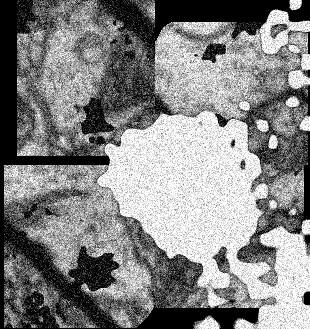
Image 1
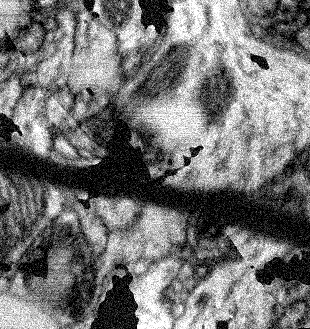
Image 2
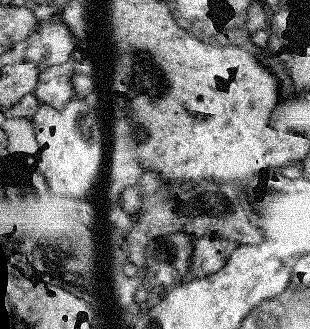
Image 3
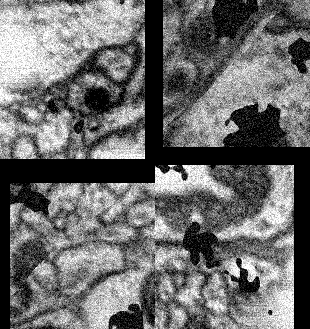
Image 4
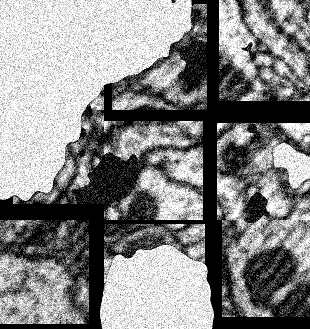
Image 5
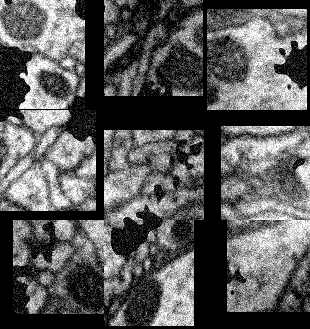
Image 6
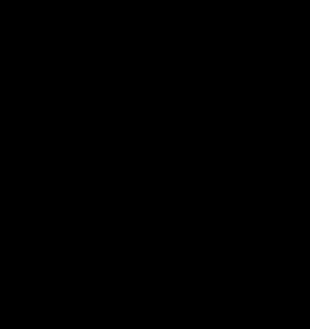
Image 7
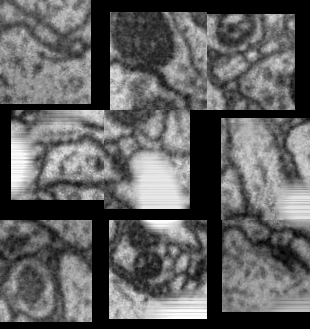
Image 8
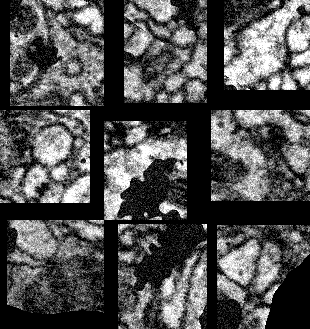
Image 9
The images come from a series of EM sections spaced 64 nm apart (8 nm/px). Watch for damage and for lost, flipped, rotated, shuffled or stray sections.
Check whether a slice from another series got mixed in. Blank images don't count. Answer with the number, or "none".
9

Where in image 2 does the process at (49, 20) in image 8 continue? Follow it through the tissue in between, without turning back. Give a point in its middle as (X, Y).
(262, 0)

